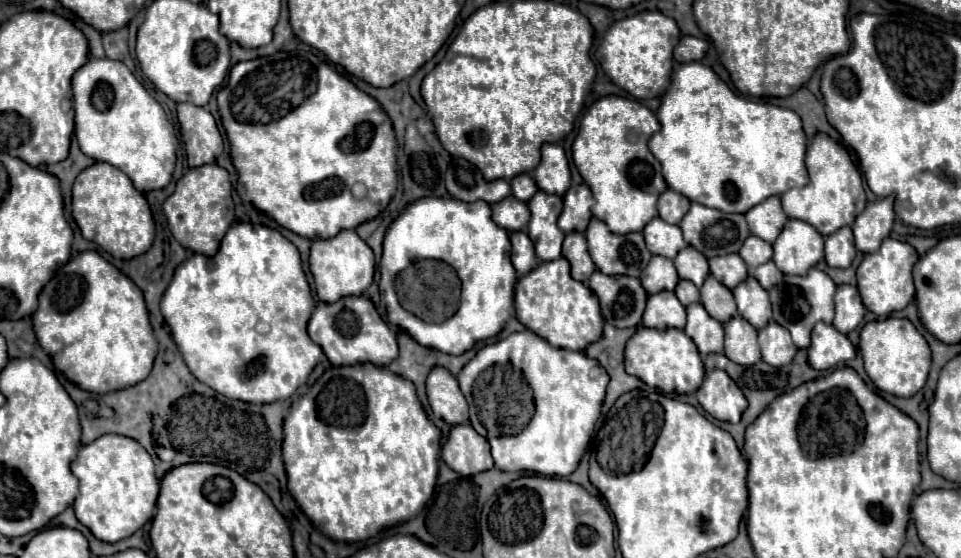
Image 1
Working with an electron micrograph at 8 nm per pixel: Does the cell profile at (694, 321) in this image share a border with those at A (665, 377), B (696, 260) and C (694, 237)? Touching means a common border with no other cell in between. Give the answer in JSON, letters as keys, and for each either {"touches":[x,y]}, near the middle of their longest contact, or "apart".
{"A":{"touches":[693,342]},"B":"apart","C":"apart"}

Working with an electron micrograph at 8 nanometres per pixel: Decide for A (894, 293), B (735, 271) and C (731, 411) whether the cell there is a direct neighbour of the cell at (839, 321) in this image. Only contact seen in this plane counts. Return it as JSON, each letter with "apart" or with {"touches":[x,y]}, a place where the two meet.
{"A":{"touches":[861,298]},"B":"apart","C":"apart"}

